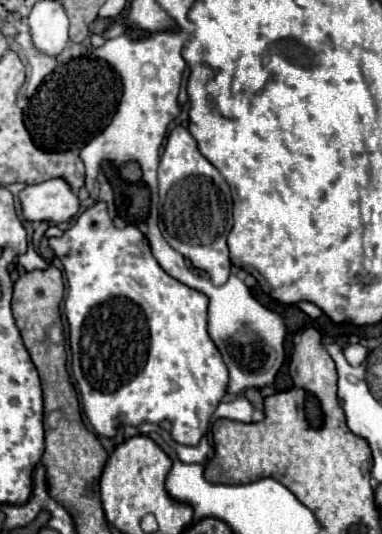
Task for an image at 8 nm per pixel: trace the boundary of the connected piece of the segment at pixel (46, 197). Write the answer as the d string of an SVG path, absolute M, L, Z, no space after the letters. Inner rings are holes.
M63 178L55 182L41 182L19 192L23 218L27 222L69 222L79 210L79 198Z

